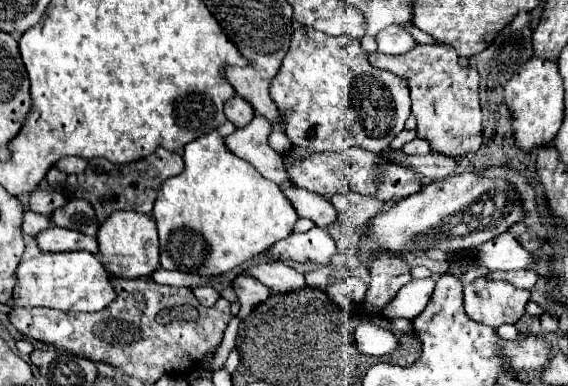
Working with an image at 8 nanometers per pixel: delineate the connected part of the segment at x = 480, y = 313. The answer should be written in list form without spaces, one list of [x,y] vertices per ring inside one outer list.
[[[484,276],[464,286],[464,310],[468,318],[490,328],[516,324],[528,300],[530,290],[516,290],[510,282],[494,282]]]

